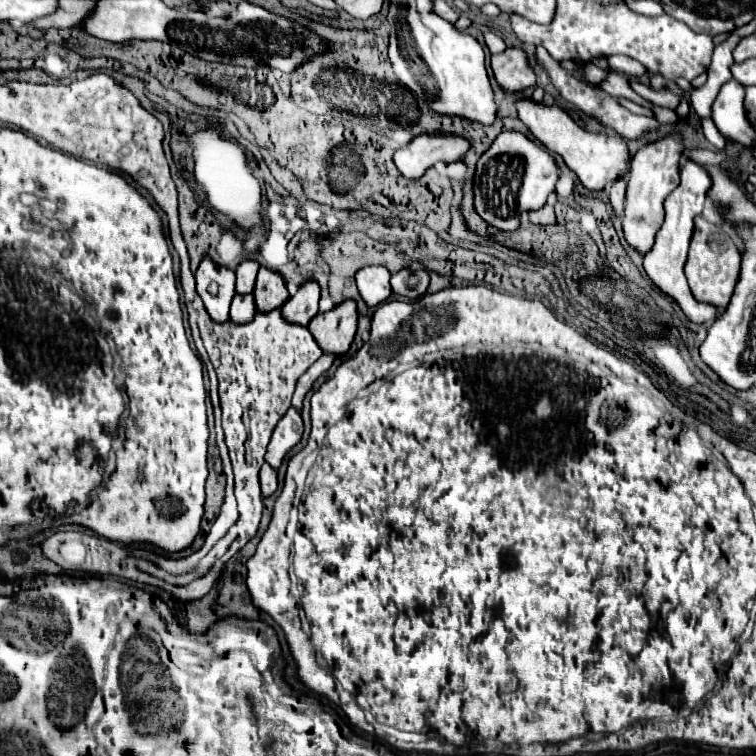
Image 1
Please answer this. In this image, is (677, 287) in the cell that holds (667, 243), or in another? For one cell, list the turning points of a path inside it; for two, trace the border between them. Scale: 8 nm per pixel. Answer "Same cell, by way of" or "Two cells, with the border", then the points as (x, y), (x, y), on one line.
Same cell, by way of (661, 268)

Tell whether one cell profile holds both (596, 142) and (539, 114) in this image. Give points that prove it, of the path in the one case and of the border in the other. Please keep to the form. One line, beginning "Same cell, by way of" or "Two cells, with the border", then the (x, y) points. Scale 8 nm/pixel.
Same cell, by way of (568, 136)

